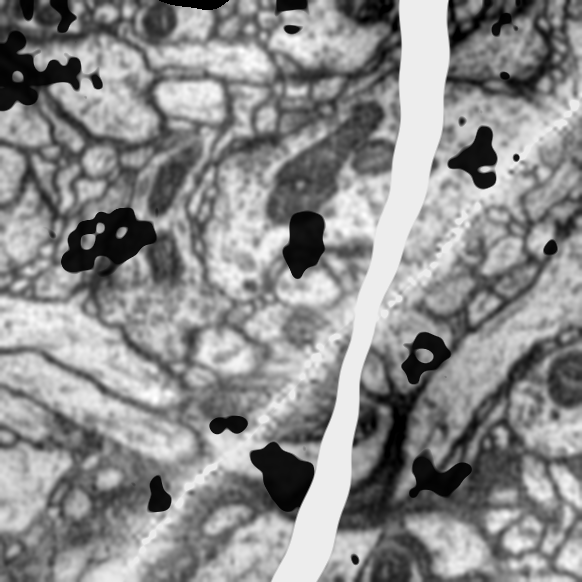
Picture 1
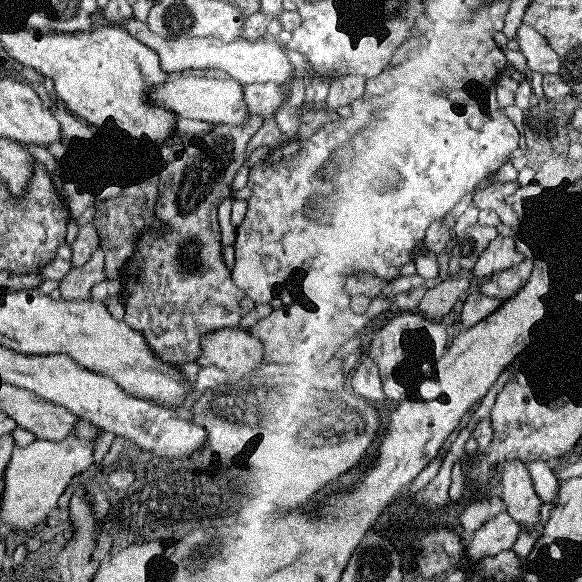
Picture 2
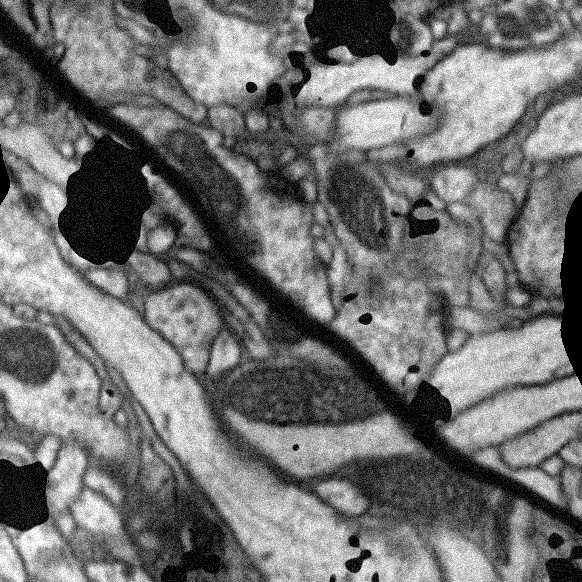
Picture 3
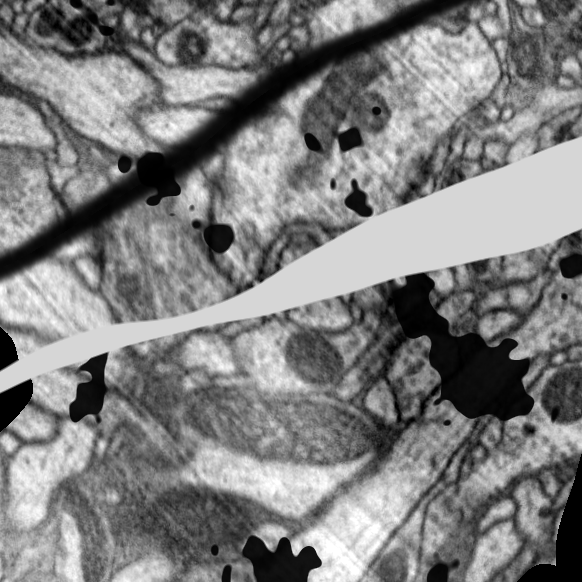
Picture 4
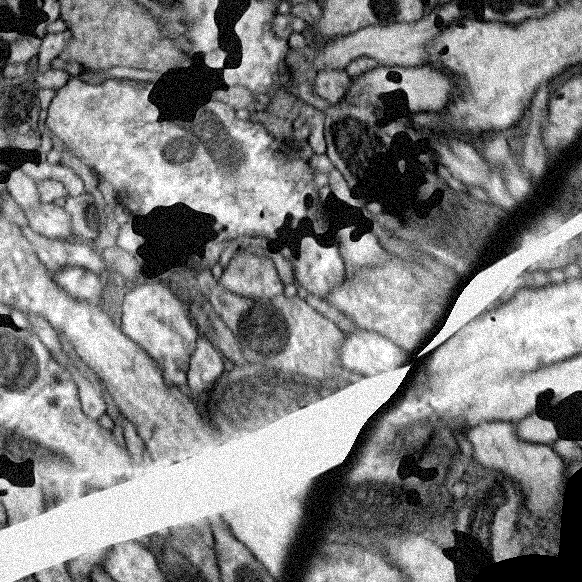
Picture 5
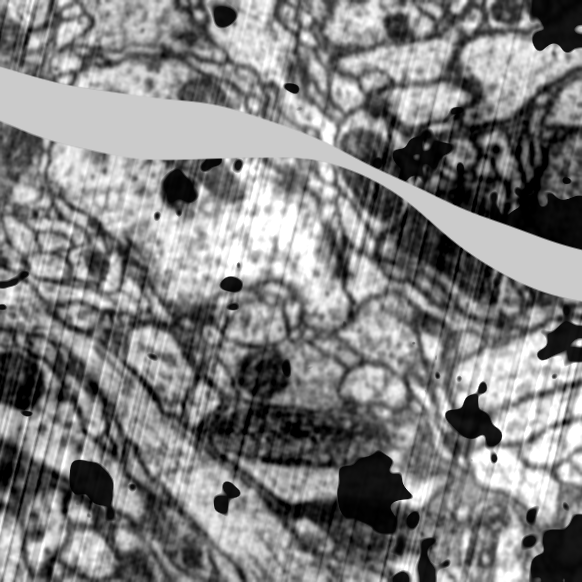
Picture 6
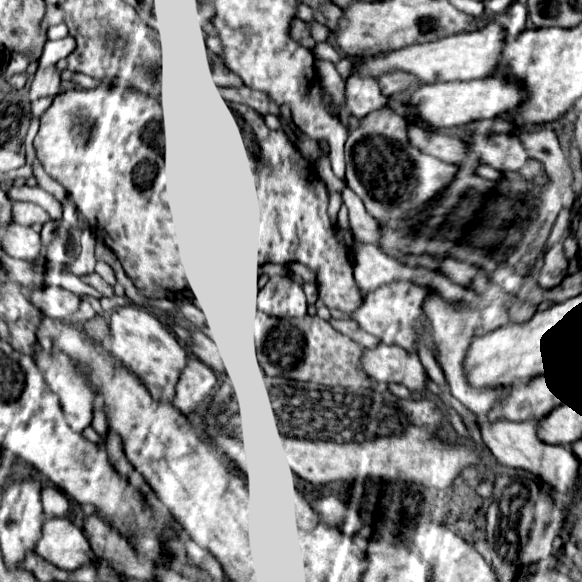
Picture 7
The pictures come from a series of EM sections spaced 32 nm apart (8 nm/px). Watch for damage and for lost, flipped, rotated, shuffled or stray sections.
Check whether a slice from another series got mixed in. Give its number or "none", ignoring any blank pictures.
none

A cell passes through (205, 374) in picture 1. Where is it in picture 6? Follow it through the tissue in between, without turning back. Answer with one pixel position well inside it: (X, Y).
(383, 413)

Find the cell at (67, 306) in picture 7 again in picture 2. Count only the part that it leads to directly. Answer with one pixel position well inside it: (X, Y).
(476, 308)

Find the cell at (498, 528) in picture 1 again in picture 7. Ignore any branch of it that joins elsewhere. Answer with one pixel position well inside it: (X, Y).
(55, 504)

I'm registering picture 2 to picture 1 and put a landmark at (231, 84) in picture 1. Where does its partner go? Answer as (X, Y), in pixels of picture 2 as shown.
(254, 85)

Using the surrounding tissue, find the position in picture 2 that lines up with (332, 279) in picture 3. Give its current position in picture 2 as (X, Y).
(232, 241)

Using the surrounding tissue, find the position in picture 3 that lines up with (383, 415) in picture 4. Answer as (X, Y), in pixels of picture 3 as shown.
(221, 369)

